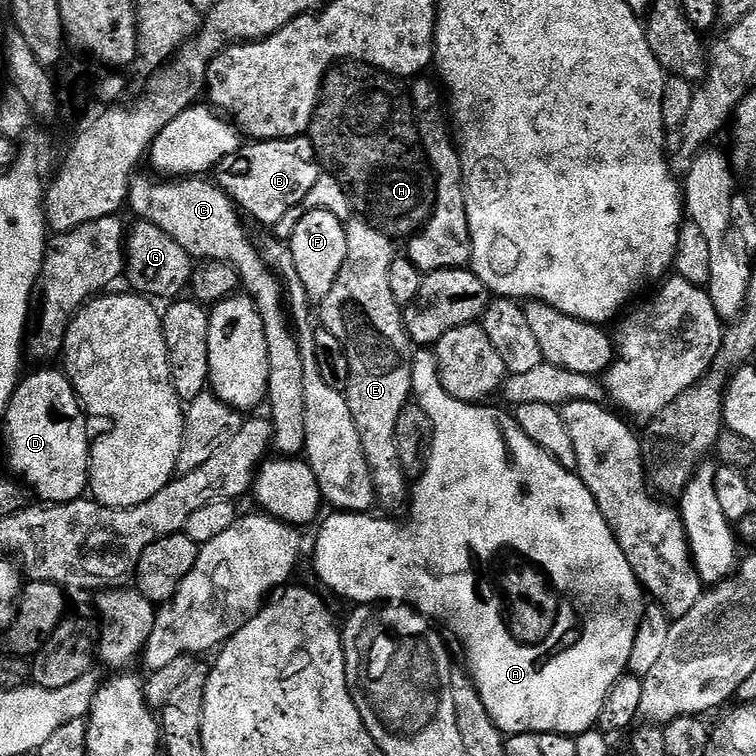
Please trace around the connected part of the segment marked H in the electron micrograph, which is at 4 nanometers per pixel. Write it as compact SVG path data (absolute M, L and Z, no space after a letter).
M340 62L328 69L327 76L324 77L324 84L320 87L320 101L316 104L316 109L312 115L312 124L309 126L307 135L312 141L316 151L316 159L331 175L335 176L336 181L344 188L345 193L350 197L353 205L357 204L361 208L363 215L378 231L391 236L393 241L407 241L424 229L424 224L433 216L436 209L436 173L432 165L425 156L424 148L420 144L420 131L416 125L416 114L412 106L409 93L399 88L397 81L393 77L380 71L379 67L373 66L368 62Z

